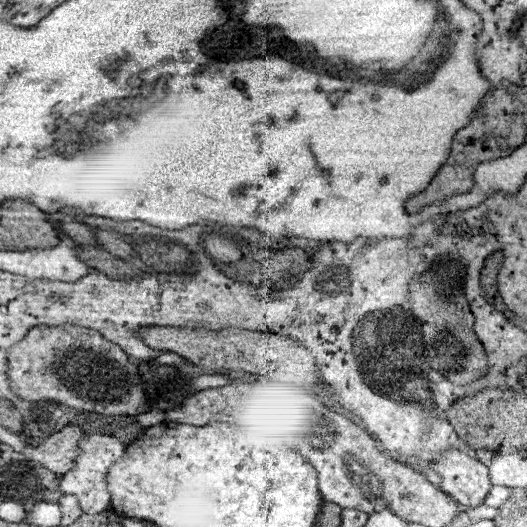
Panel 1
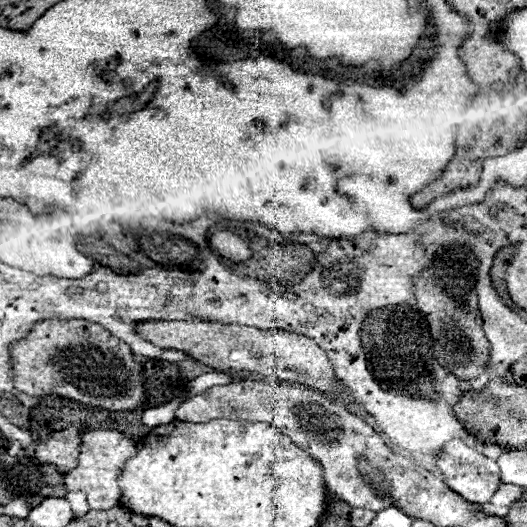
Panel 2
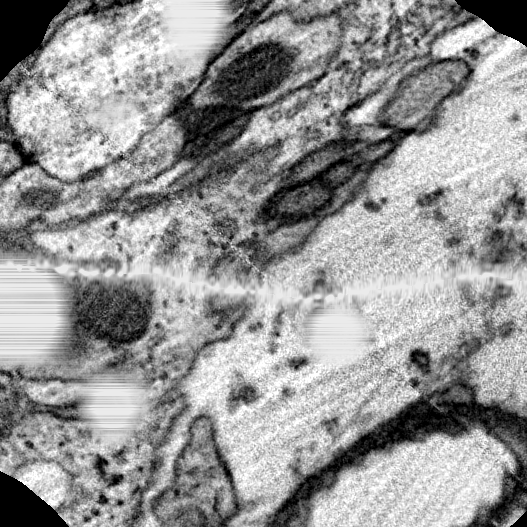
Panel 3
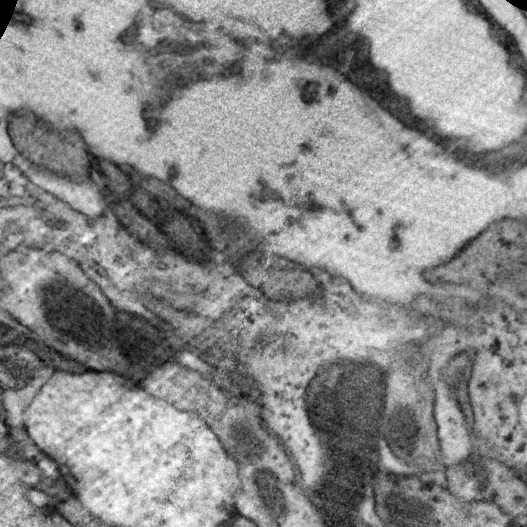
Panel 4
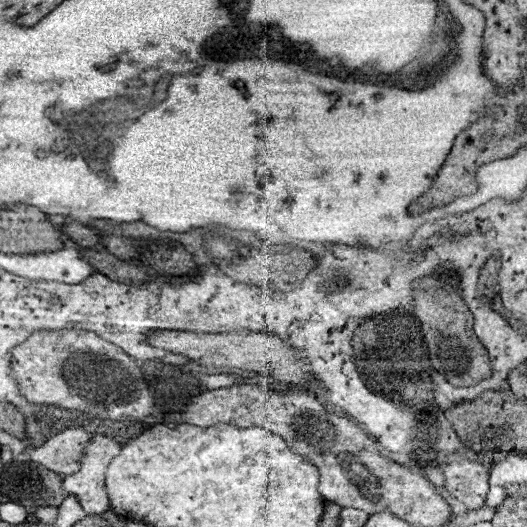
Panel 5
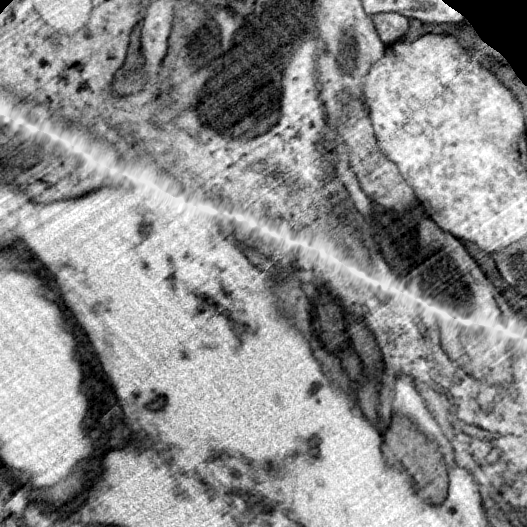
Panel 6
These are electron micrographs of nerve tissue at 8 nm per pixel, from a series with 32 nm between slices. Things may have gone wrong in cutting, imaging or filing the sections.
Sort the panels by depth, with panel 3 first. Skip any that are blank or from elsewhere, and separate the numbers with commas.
3, 6, 4, 5, 1, 2

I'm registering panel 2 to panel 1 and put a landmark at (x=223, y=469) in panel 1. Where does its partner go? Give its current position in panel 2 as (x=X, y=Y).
(x=231, y=467)

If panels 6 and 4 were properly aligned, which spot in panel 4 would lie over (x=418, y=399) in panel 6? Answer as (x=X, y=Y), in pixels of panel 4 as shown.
(x=75, y=206)

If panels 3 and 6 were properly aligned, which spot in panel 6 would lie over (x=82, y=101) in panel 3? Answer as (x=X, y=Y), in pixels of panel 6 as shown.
(x=438, y=109)

